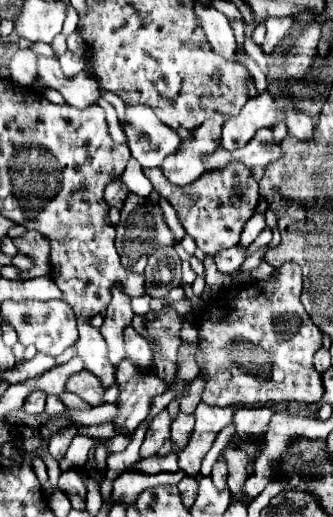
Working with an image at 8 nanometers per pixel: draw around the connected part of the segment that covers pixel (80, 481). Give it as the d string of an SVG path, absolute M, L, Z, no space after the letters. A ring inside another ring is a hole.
M66 470L62 472L60 480L58 480L58 488L66 494L66 496L72 496L72 494L78 494L78 496L86 496L86 476L76 472L76 470Z

